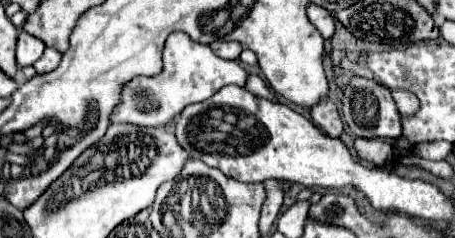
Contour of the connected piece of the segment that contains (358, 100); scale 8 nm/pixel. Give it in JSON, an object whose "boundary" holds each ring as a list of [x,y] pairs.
{"boundary":[[[356,75],[350,79],[350,83],[342,91],[342,117],[356,137],[394,139],[402,135],[400,113],[392,99],[392,91],[382,83],[376,83],[374,79],[356,77]]]}

